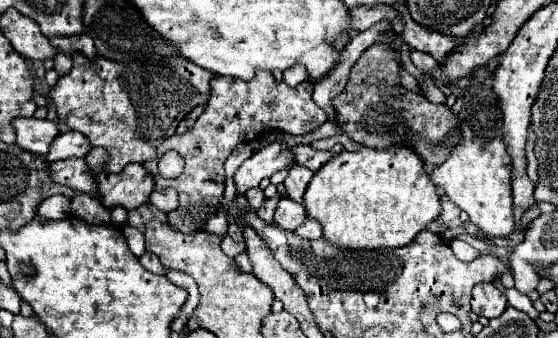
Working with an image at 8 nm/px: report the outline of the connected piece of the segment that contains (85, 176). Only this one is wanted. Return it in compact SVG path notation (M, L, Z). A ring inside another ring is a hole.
M85 159L53 161L53 163L49 163L49 171L51 171L51 179L55 179L55 183L61 183L75 191L83 191L83 193L97 197L95 181L93 181L91 169L85 165Z

